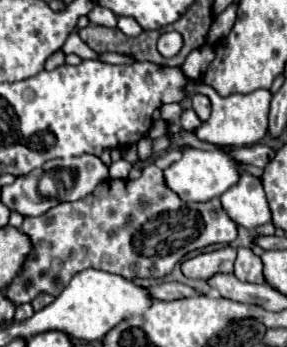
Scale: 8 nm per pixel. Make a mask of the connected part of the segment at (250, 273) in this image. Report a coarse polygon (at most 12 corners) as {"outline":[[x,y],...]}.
{"outline":[[239,247],[235,275],[263,283],[263,265],[251,249]]}

